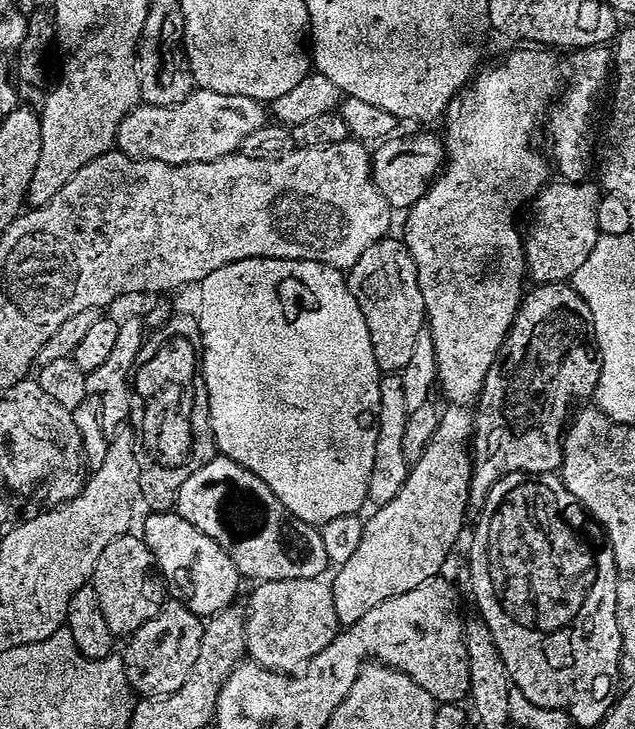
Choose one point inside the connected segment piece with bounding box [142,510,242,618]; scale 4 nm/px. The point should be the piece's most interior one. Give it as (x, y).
(197, 572)

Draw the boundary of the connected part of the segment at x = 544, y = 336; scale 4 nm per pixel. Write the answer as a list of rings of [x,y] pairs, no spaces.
[[[561,282],[559,284],[536,284],[532,289],[525,291],[520,309],[516,311],[516,317],[508,336],[504,340],[504,347],[500,349],[499,356],[490,366],[486,376],[486,382],[480,391],[480,398],[474,405],[474,419],[472,422],[472,438],[470,441],[470,455],[472,457],[472,477],[468,487],[468,507],[472,510],[479,510],[484,507],[484,499],[489,490],[506,474],[511,472],[542,472],[552,474],[559,469],[564,457],[564,434],[570,423],[570,413],[573,411],[572,403],[580,400],[583,396],[591,397],[596,390],[596,383],[600,377],[600,358],[596,351],[596,338],[592,335],[592,315],[590,306],[572,289],[571,283]]]

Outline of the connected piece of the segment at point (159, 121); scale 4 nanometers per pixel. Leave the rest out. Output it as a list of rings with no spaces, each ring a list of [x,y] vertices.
[[[197,87],[186,102],[178,102],[174,106],[141,103],[133,108],[118,126],[115,147],[127,156],[167,164],[210,162],[233,155],[242,142],[246,142],[246,137],[264,123],[266,108],[261,101]]]

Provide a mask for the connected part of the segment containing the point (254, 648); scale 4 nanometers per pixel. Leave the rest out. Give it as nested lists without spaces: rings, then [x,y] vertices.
[[[286,578],[261,580],[253,588],[244,618],[247,659],[272,672],[292,674],[303,669],[336,636],[338,621],[331,583],[320,578]]]

